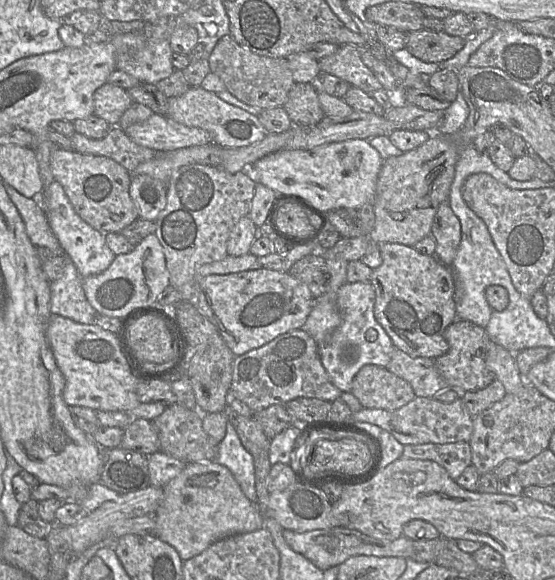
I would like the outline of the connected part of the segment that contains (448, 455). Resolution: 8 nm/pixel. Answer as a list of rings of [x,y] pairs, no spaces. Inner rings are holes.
[[[469,442],[404,445],[402,457],[435,461],[454,480],[472,464],[472,451]]]

